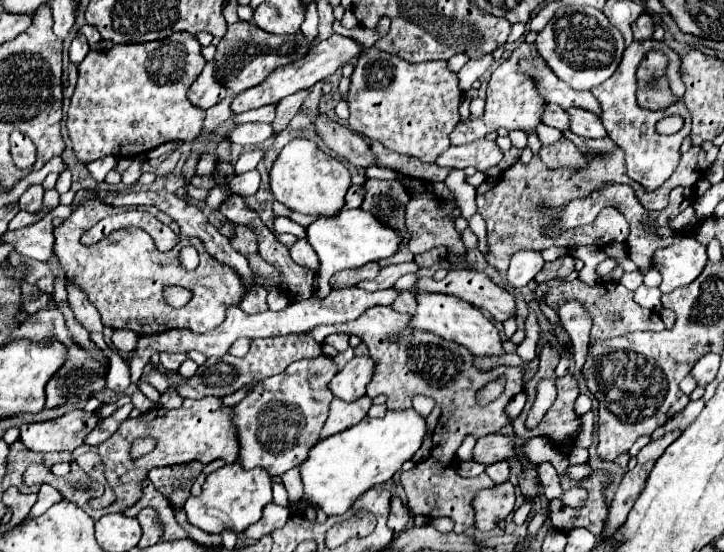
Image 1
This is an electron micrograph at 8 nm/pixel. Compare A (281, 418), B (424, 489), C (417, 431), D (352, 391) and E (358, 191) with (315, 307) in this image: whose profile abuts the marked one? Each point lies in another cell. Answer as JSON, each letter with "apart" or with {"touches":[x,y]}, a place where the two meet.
{"A":"apart","B":{"touches":[350,321]},"C":"apart","D":"apart","E":"apart"}

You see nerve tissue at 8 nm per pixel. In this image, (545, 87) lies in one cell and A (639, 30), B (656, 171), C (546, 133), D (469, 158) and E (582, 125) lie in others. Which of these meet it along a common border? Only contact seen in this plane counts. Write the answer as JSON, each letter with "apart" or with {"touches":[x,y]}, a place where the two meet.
{"A":"apart","B":{"touches":[598,100]},"C":"apart","D":"apart","E":{"touches":[584,110]}}

